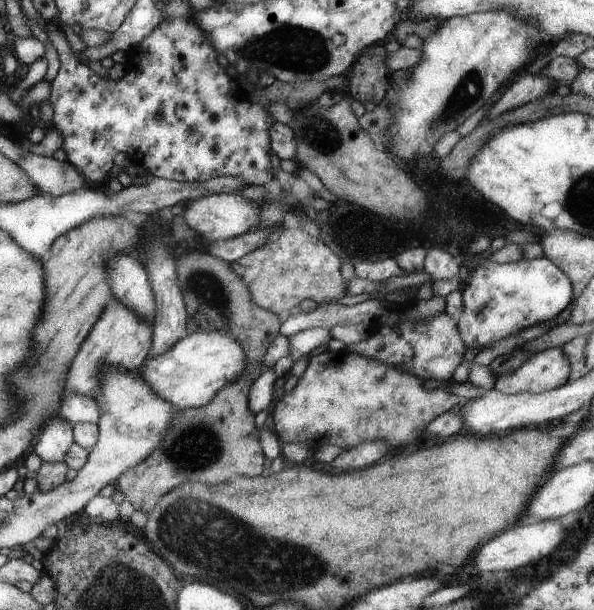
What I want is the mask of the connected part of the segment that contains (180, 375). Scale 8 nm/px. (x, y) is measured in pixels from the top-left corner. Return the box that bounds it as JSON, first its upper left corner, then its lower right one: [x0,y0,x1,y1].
[138,330,246,408]

